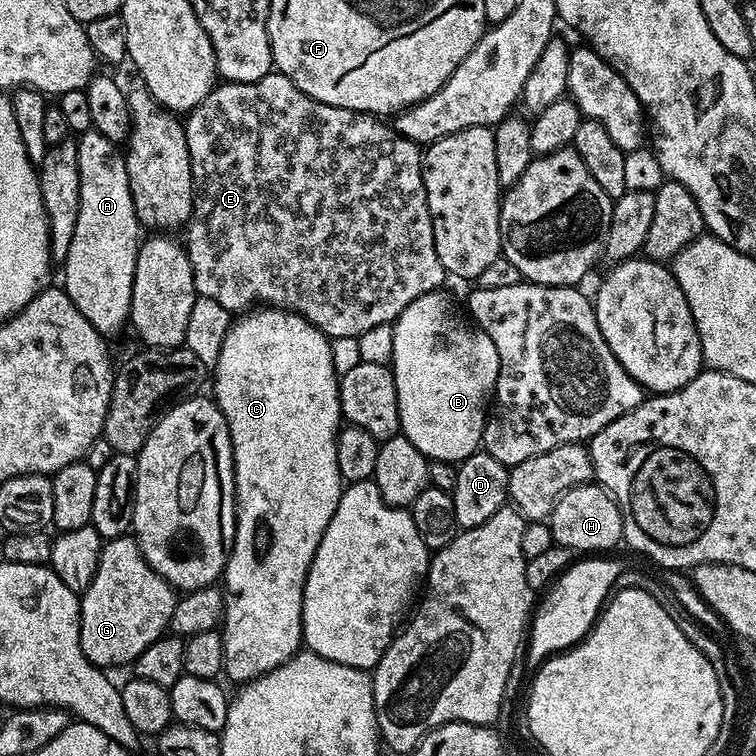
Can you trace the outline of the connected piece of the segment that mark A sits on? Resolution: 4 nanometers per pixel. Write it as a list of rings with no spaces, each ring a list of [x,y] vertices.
[[[95,130],[80,136],[76,149],[80,171],[78,226],[74,226],[74,238],[62,262],[62,287],[70,302],[78,306],[82,318],[86,318],[101,336],[112,338],[115,332],[126,328],[132,315],[134,266],[141,246],[142,229],[130,194],[125,153],[110,142],[110,138]]]

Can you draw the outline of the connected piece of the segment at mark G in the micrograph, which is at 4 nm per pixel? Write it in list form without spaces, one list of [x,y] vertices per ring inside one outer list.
[[[131,535],[120,536],[117,540],[107,541],[100,551],[98,570],[90,586],[80,596],[80,645],[91,664],[105,670],[113,670],[119,664],[131,665],[132,661],[154,643],[158,637],[165,635],[172,623],[174,606],[178,599],[177,589],[168,584],[146,562],[142,550],[136,545]]]

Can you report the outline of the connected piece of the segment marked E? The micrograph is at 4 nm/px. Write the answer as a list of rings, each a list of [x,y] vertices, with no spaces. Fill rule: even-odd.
[[[273,70],[266,74],[266,78],[258,78],[258,82],[217,83],[212,93],[197,108],[187,113],[183,125],[186,146],[190,146],[192,167],[192,216],[186,225],[186,247],[190,266],[194,270],[197,296],[212,298],[231,314],[240,314],[260,305],[286,308],[305,316],[329,338],[358,337],[374,326],[392,324],[402,314],[402,310],[414,302],[414,298],[437,291],[443,285],[440,283],[446,280],[446,273],[434,250],[434,230],[426,202],[426,186],[420,173],[422,148],[396,131],[391,123],[366,112],[326,106],[326,102],[318,102],[310,98],[310,94],[302,94],[302,90],[298,90],[290,78]]]

